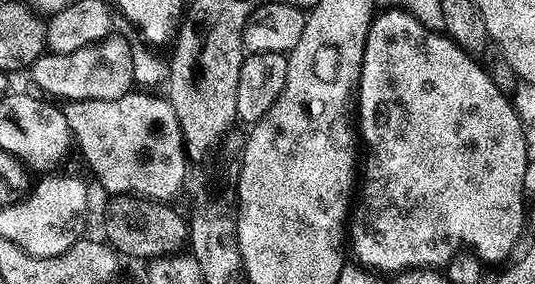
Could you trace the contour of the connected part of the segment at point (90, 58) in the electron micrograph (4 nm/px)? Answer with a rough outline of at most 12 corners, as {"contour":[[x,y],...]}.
{"contour":[[111,34],[31,67],[46,97],[123,98],[135,52]]}

